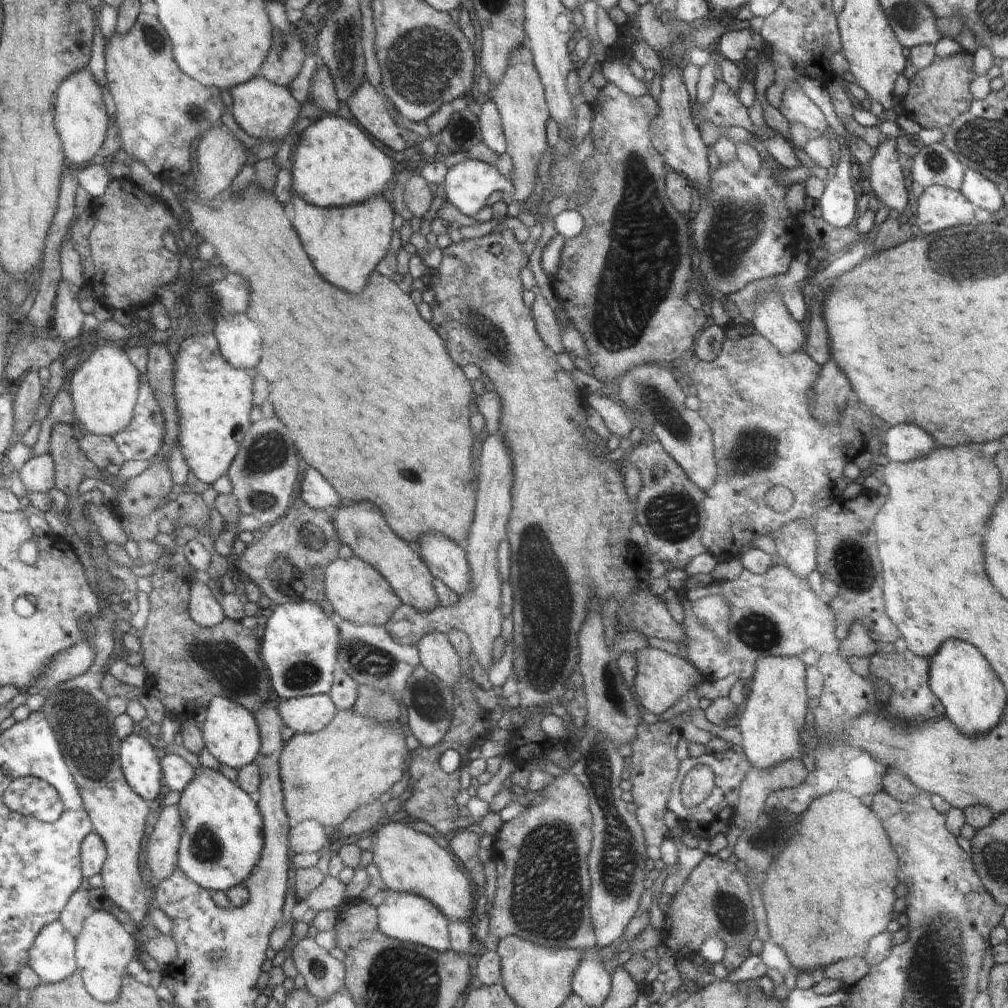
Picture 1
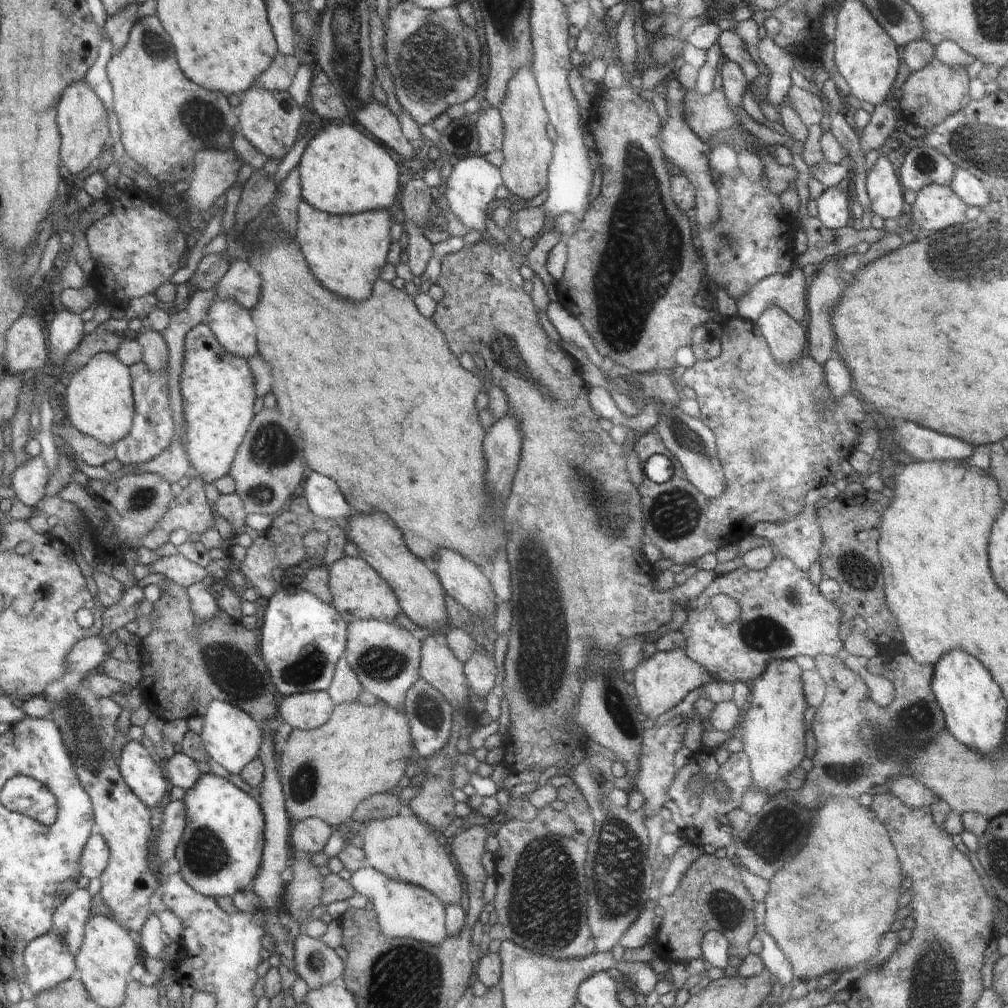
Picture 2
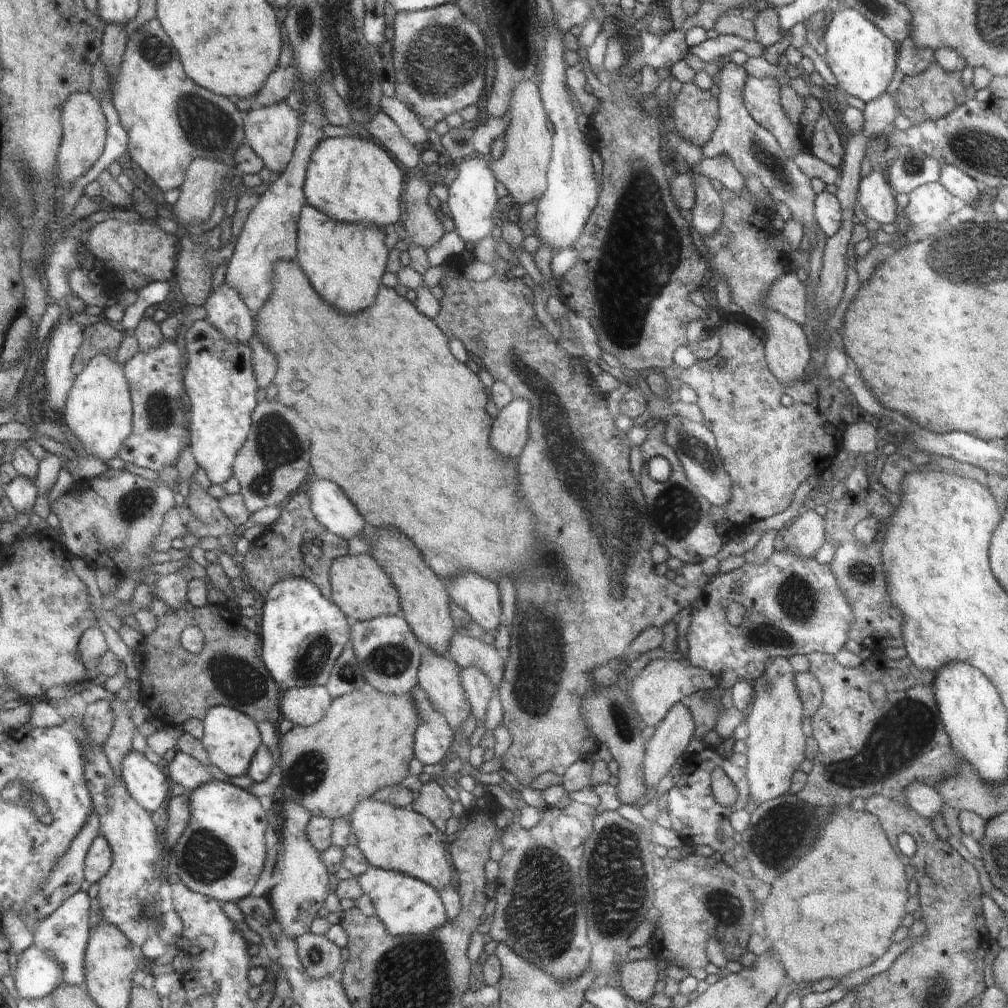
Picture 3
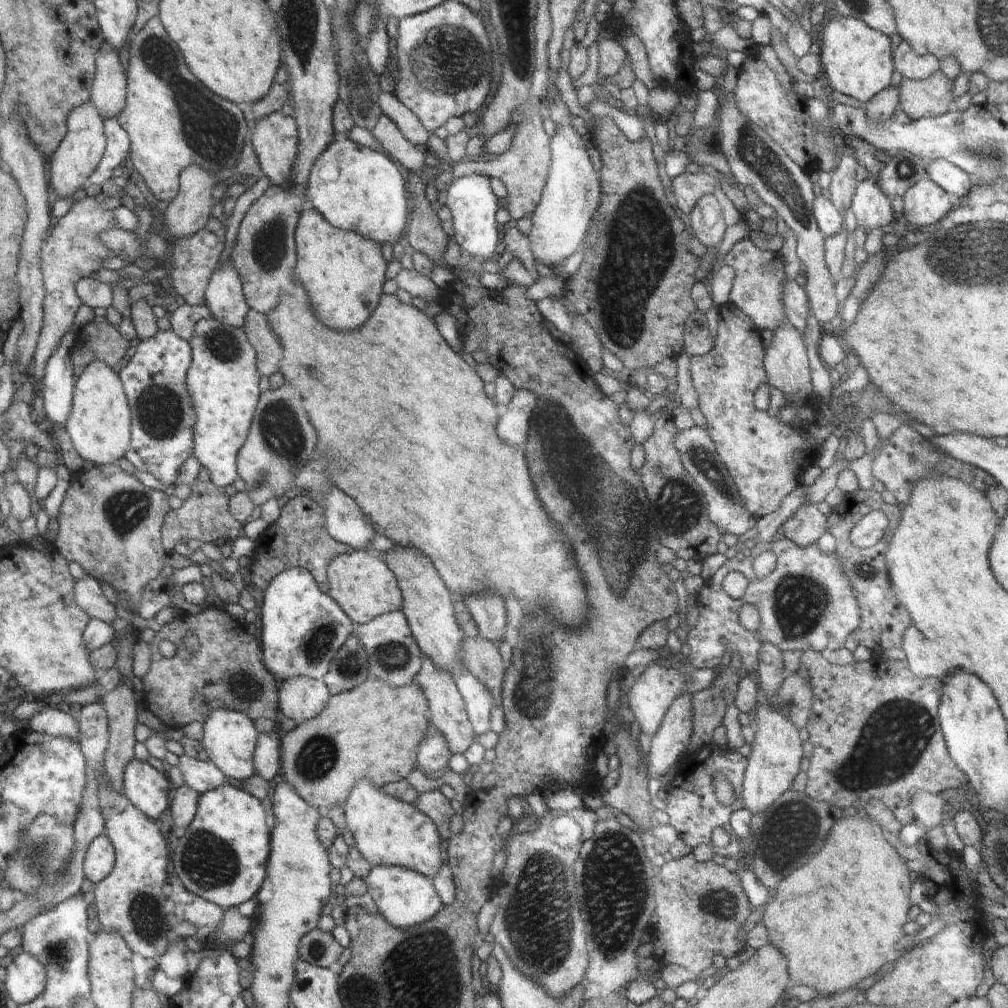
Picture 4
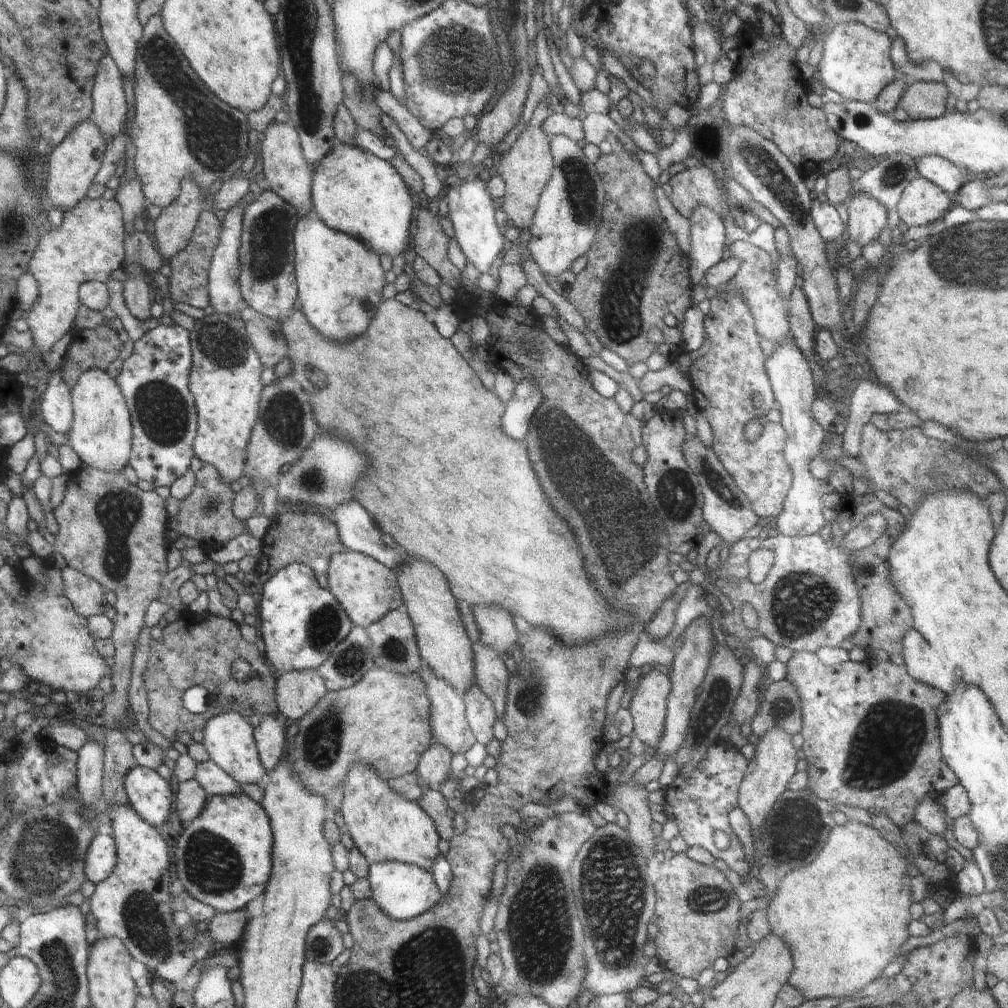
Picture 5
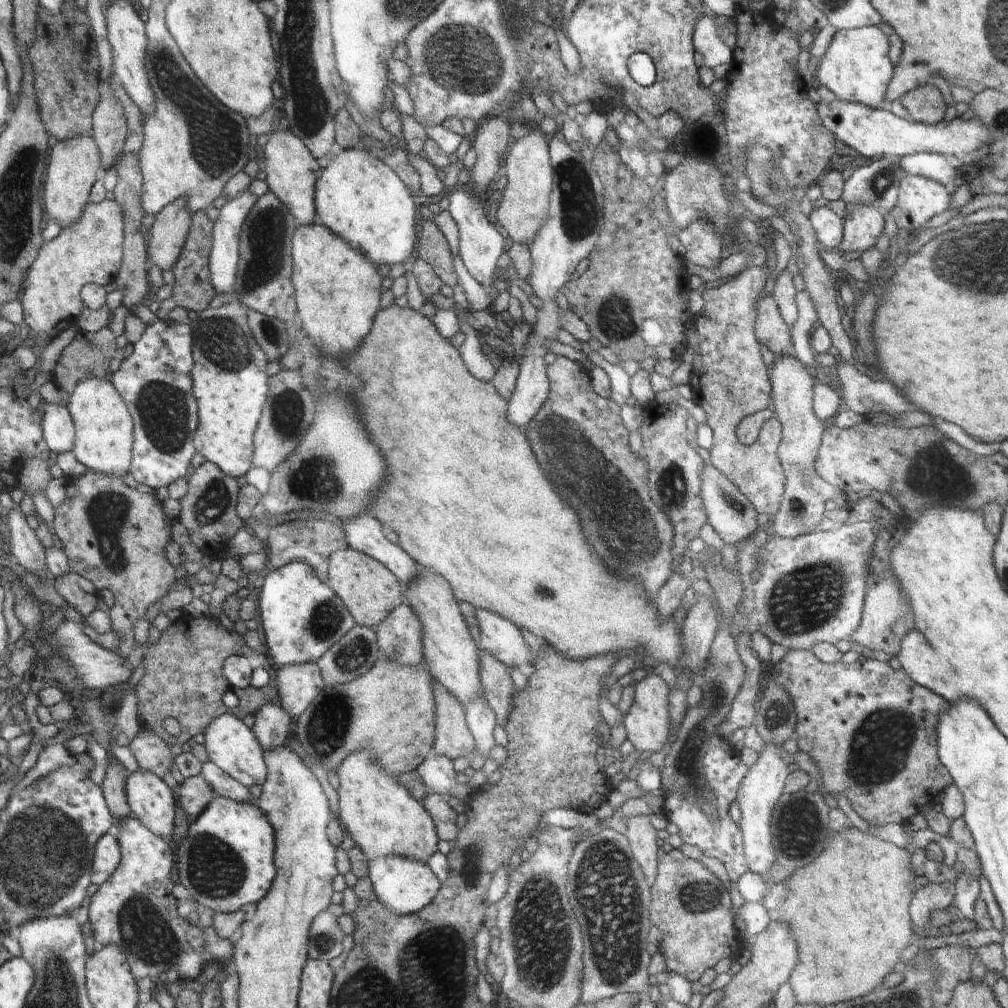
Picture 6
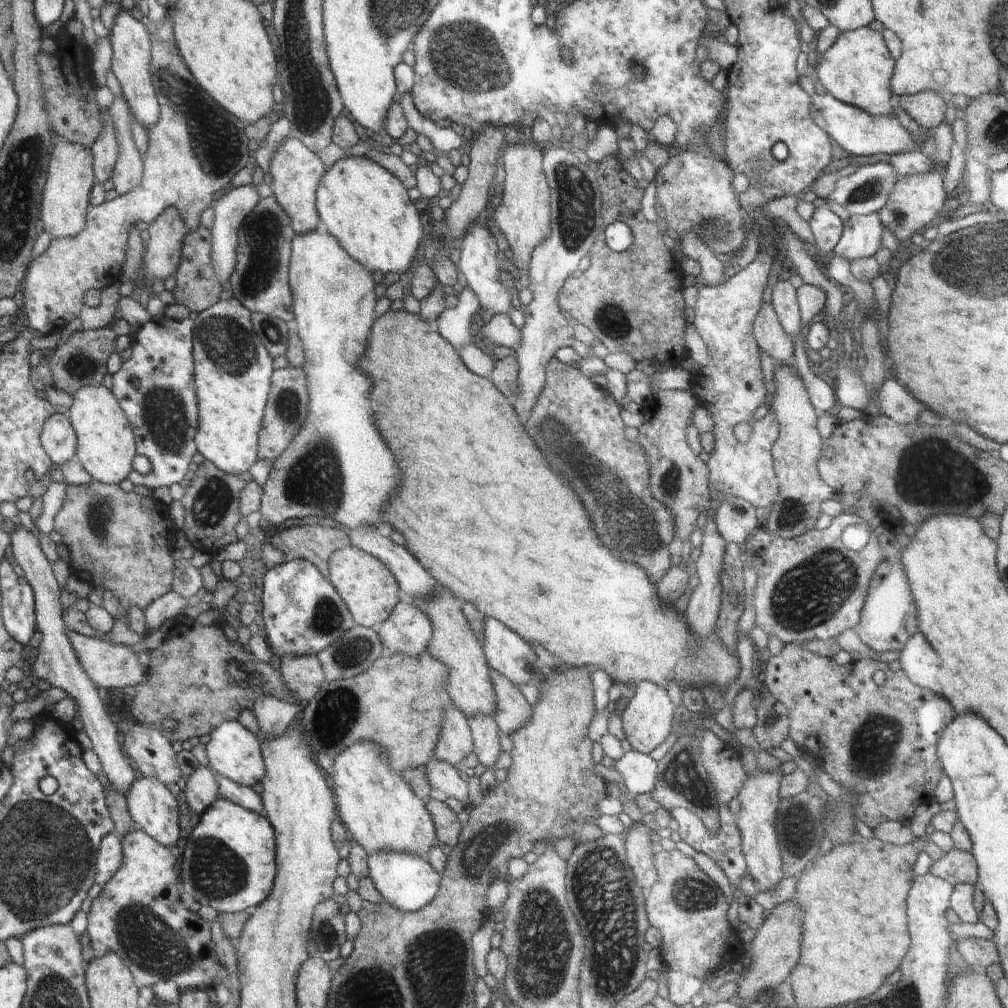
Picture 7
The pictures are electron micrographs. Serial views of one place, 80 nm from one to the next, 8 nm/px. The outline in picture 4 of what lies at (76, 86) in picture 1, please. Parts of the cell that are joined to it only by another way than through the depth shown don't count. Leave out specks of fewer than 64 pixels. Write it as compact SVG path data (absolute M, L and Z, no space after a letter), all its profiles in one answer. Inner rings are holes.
M91 101L72 109L67 118L67 134L63 144L51 154L48 166L48 181L53 197L71 197L76 190L86 186L88 176L96 170L96 166L104 156L104 124L99 108Z

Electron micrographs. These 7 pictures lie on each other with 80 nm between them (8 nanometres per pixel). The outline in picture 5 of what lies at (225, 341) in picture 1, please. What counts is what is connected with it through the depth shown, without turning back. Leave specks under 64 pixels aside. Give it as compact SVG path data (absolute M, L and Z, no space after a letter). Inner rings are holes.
M240 206L232 207L222 222L222 230L219 238L218 246L213 252L213 259L209 266L207 284L207 291L209 296L209 304L214 307L214 312L225 315L240 314L238 304L242 300L240 291L238 290L238 276L240 276L241 262L239 258L241 242L242 242L242 228L245 208Z

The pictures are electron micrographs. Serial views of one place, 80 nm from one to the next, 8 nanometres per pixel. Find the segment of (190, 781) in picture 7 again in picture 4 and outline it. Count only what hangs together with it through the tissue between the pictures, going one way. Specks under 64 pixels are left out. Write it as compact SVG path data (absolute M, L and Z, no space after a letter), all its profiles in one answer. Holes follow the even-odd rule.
M186 785L174 789L172 804L169 808L177 830L177 836L180 837L180 833L185 832L187 826L195 820L199 796L199 792Z

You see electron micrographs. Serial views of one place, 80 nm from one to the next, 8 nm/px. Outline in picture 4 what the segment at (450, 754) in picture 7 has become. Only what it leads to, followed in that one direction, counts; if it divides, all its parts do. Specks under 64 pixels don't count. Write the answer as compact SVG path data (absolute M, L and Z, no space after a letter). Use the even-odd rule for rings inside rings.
M423 657L423 668L415 677L414 685L423 692L427 699L428 717L432 726L446 737L451 755L463 754L476 740L464 699L455 683L451 672L439 669L428 657Z

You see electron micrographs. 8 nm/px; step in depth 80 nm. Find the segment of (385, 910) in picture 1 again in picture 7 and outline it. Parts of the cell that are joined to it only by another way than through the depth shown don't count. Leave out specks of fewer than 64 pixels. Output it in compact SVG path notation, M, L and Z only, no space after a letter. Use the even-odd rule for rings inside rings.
M380 851L367 857L369 877L376 890L397 909L406 913L415 913L435 900L441 878L432 865L418 855L400 851Z

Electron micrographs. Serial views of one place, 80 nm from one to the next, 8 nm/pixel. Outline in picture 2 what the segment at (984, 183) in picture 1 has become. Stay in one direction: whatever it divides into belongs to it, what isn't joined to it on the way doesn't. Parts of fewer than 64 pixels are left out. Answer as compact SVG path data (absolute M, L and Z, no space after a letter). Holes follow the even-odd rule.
M955 168L950 188L958 198L970 206L986 206L990 202L990 190L984 181L970 171Z

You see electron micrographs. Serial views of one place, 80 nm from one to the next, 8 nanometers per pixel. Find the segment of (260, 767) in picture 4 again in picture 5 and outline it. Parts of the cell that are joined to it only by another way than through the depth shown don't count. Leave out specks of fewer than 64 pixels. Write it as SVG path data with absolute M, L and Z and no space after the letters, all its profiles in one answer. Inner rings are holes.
M282 714L264 716L254 728L255 741L258 743L259 757L266 770L266 776L284 758L286 753L286 727L288 720Z

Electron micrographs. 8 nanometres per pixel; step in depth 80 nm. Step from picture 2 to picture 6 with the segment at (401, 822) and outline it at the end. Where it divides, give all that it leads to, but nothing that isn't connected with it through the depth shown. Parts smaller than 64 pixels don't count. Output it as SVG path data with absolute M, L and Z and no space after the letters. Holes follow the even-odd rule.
M370 751L349 755L336 774L340 780L339 820L369 860L402 857L426 863L436 853L439 836L431 813L395 781L395 776L383 770Z

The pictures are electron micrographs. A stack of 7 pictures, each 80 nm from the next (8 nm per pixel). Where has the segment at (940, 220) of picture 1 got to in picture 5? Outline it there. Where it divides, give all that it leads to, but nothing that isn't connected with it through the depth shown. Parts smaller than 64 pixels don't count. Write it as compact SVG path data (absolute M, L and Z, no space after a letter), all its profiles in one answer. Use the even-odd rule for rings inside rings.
M918 177L903 190L897 211L902 222L911 226L930 226L944 217L951 209L951 195L939 186Z

